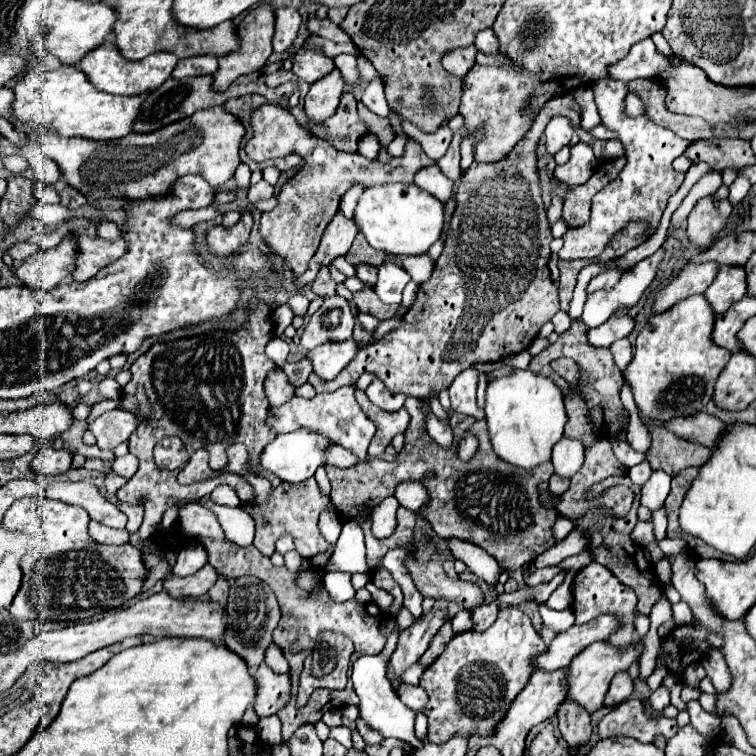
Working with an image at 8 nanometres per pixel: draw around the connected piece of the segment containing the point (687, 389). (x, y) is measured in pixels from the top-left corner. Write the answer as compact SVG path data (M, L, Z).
M702 294L690 296L674 304L668 312L652 316L640 330L634 356L624 370L624 380L632 388L636 408L646 426L662 426L670 420L664 416L694 416L712 400L718 374L728 364L730 356L724 348L712 344L712 310Z

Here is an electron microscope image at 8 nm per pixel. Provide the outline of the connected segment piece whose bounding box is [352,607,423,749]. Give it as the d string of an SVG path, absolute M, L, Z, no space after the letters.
M402 607L396 617L396 621L398 628L387 638L384 650L382 650L380 654L376 654L376 656L360 656L360 658L354 662L354 666L352 666L352 684L354 684L354 690L356 690L358 698L360 698L360 704L358 704L360 716L368 722L368 726L372 726L376 732L380 732L380 734L386 736L386 738L388 738L388 736L394 736L394 738L398 738L398 740L402 740L402 742L406 742L406 744L410 744L413 748L418 749L423 746L423 742L416 739L414 732L416 712L410 710L410 708L406 708L406 706L400 702L398 694L392 692L390 682L388 682L388 678L386 678L386 660L390 658L390 654L392 654L394 648L396 648L396 640L398 640L399 632L410 627L415 621L415 618L408 610Z

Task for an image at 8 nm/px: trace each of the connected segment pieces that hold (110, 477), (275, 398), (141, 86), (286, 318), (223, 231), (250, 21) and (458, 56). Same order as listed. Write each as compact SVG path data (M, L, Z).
M112 470L106 474L106 480L104 480L104 486L108 490L108 494L116 494L128 480L126 478L120 478L118 474L114 474Z
M282 368L272 372L272 376L264 382L264 390L266 390L266 396L268 396L272 408L286 404L294 396L294 386L290 384L290 380Z
M112 40L106 42L104 48L96 48L80 60L80 70L86 74L86 78L92 82L96 90L108 92L108 94L118 94L118 96L140 96L146 92L152 92L162 86L172 74L172 68L176 66L176 56L168 56L168 52L158 52L156 56L148 56L140 60L140 64L128 64L128 60L120 58L120 52L112 48Z
M288 304L280 306L274 312L274 328L276 328L276 334L282 334L292 324L292 318L294 318L294 312L290 310L290 306Z
M248 212L232 228L224 228L224 226L210 228L208 246L218 256L230 256L248 242L250 230L252 230L252 214Z
M258 6L252 12L246 14L246 18L238 26L238 36L240 36L240 48L236 52L230 52L228 56L220 56L218 60L218 70L214 72L214 82L212 88L214 92L224 92L238 76L250 74L260 70L268 56L272 54L272 36L274 36L274 12L270 6Z
M464 46L464 48L454 48L450 52L446 52L442 56L442 66L458 76L458 78L464 78L466 72L472 68L472 62L474 62L474 56L472 56L472 46Z

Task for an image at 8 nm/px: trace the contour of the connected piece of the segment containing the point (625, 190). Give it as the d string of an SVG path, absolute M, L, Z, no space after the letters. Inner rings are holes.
M604 78L594 84L594 98L602 124L620 136L620 142L626 148L628 164L612 184L608 184L592 198L590 222L580 228L568 228L568 232L564 234L564 246L558 252L562 260L596 258L606 248L610 238L630 220L648 220L650 234L654 234L660 224L662 212L668 204L668 198L684 182L684 176L672 170L672 160L684 154L692 142L678 138L674 132L654 124L648 118L630 118L624 110L626 96L628 96L626 82Z

